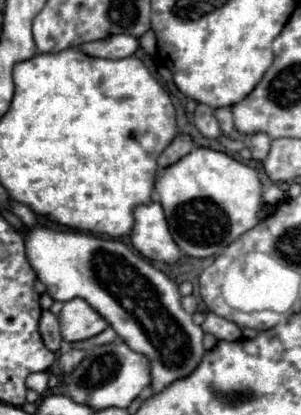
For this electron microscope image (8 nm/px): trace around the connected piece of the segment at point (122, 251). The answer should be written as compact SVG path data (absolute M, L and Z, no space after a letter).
M32 227L24 237L30 265L46 285L54 301L84 299L100 313L118 337L136 353L142 353L150 365L152 393L164 391L178 379L188 377L202 361L204 331L194 325L190 313L182 309L178 283L166 273L154 269L140 253L120 241L106 241L86 233L64 233L48 227Z

